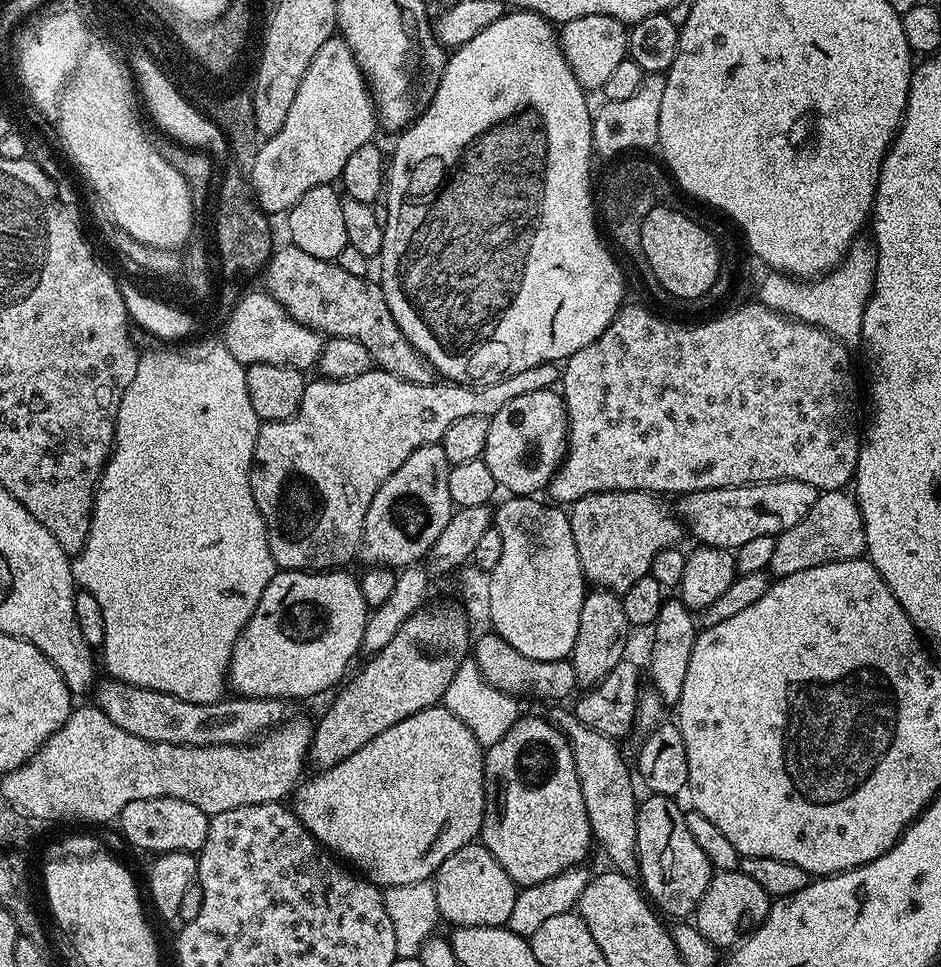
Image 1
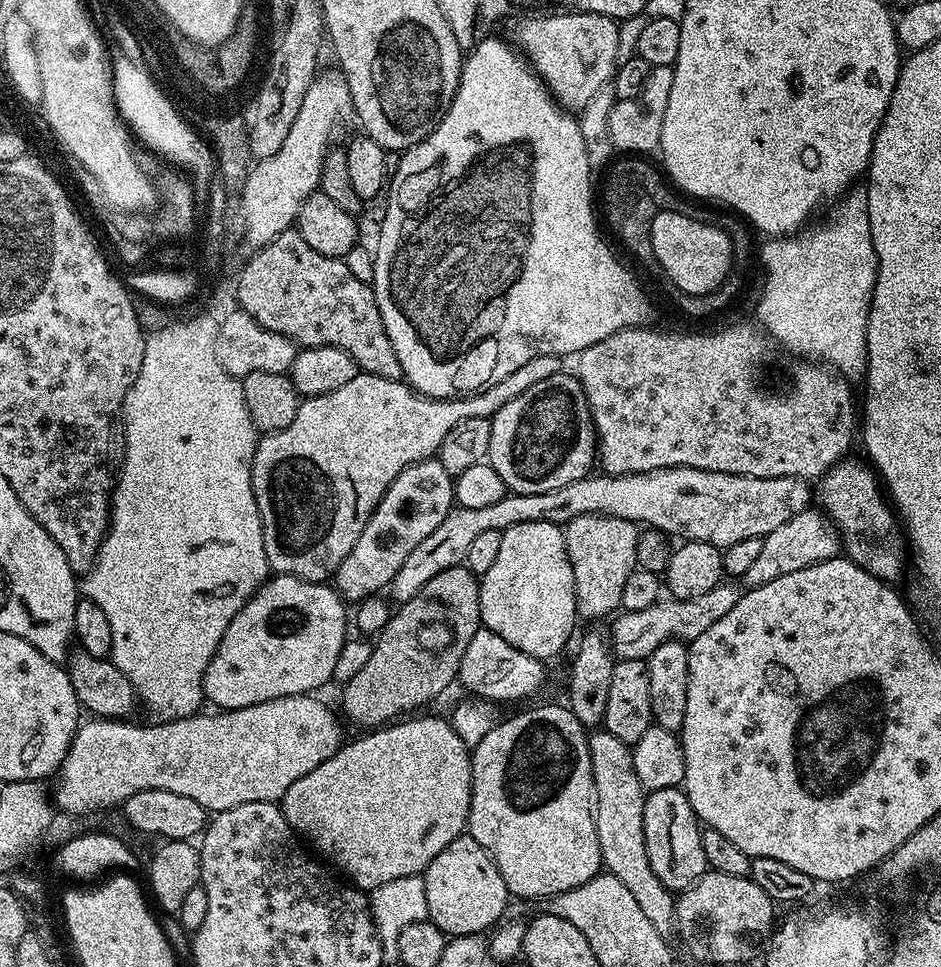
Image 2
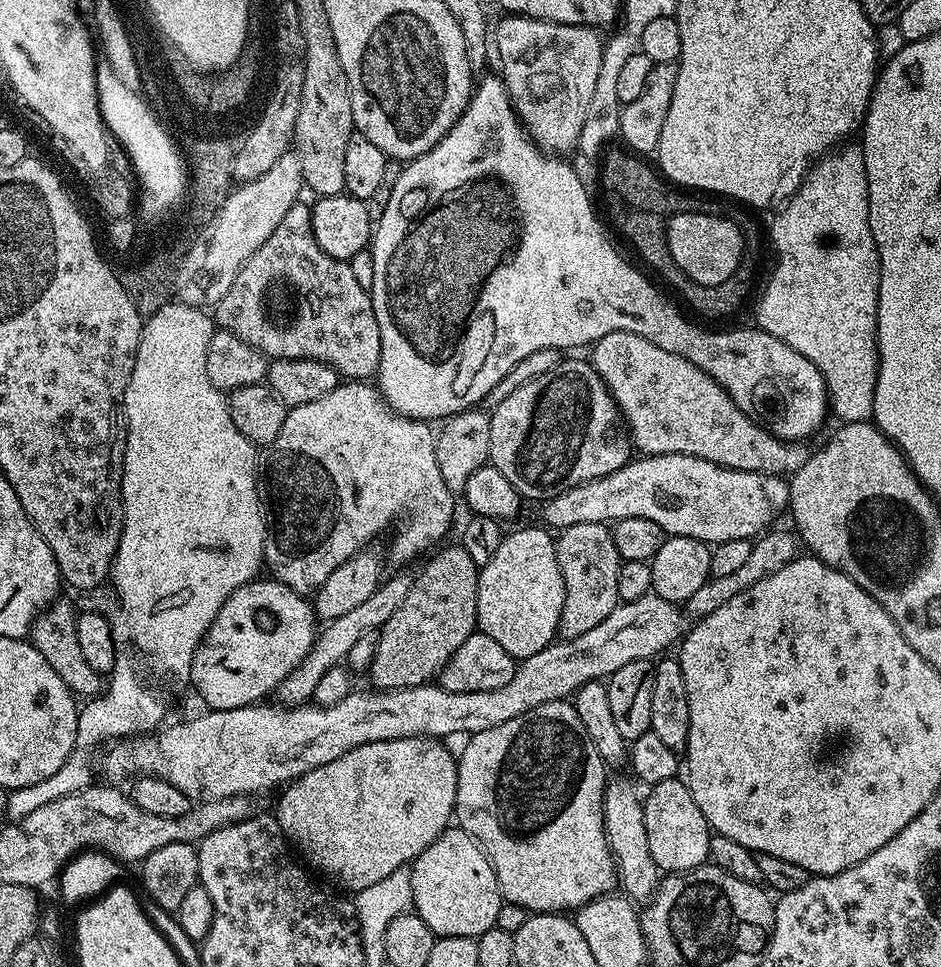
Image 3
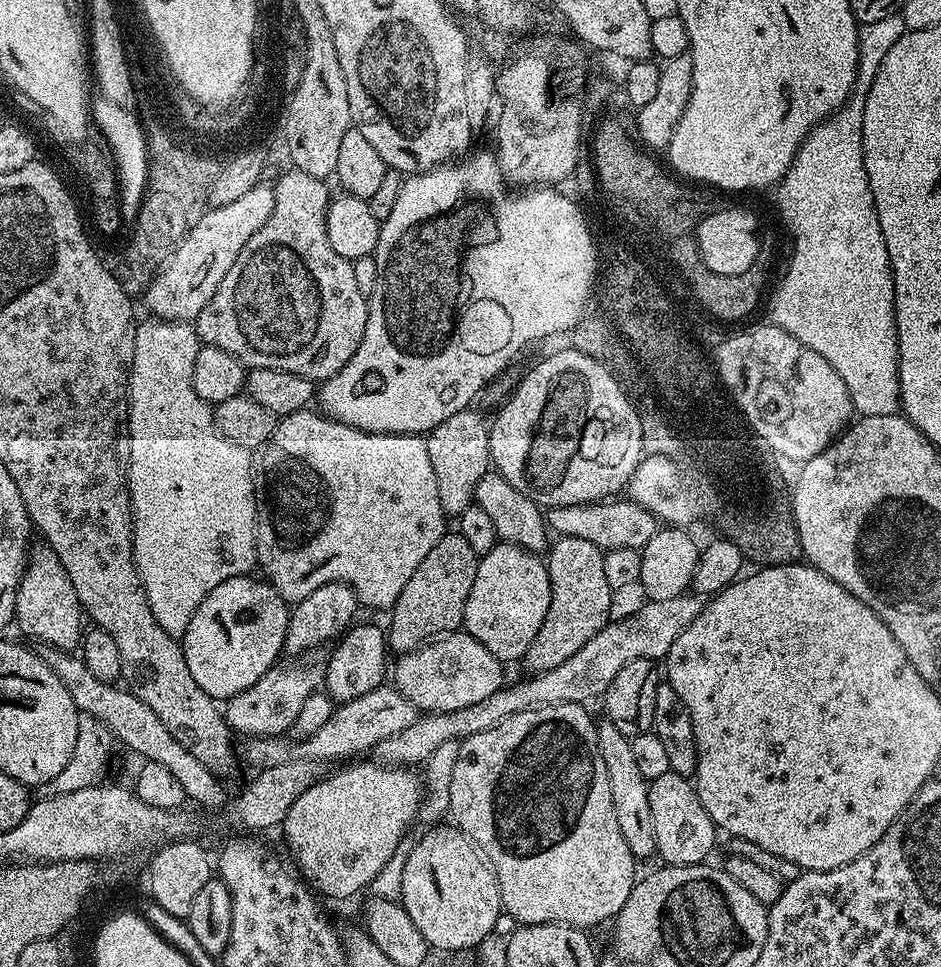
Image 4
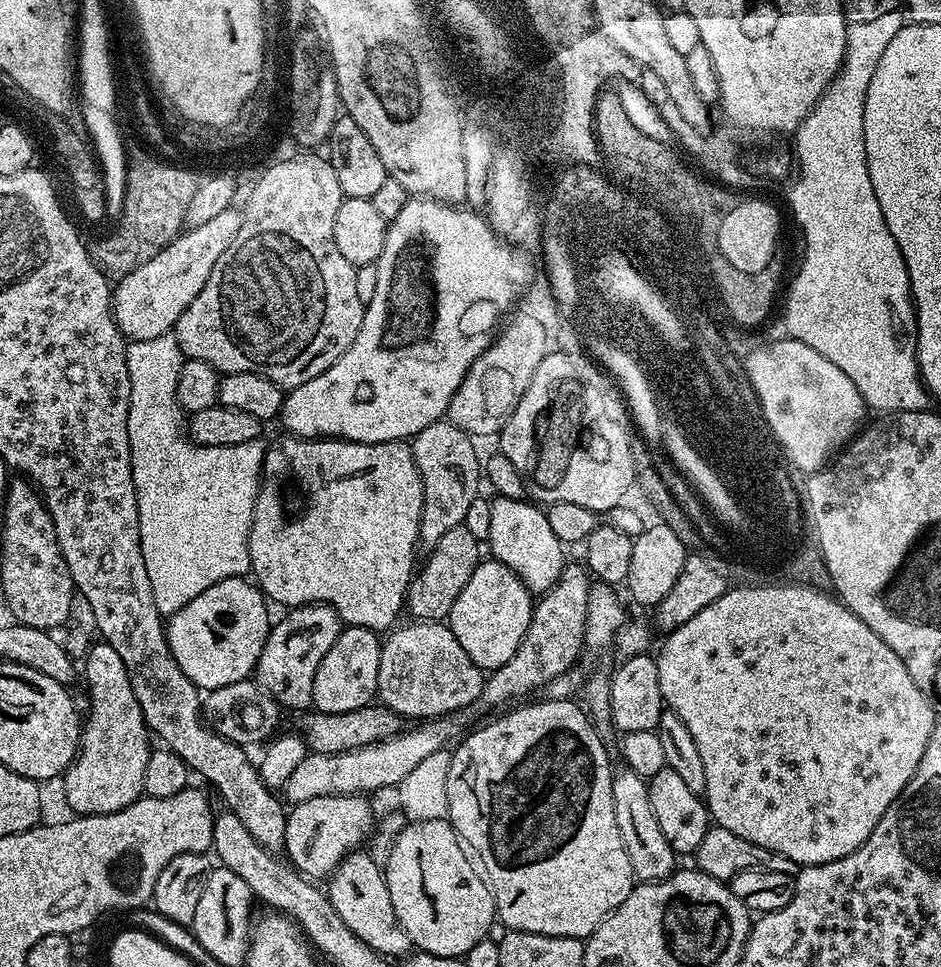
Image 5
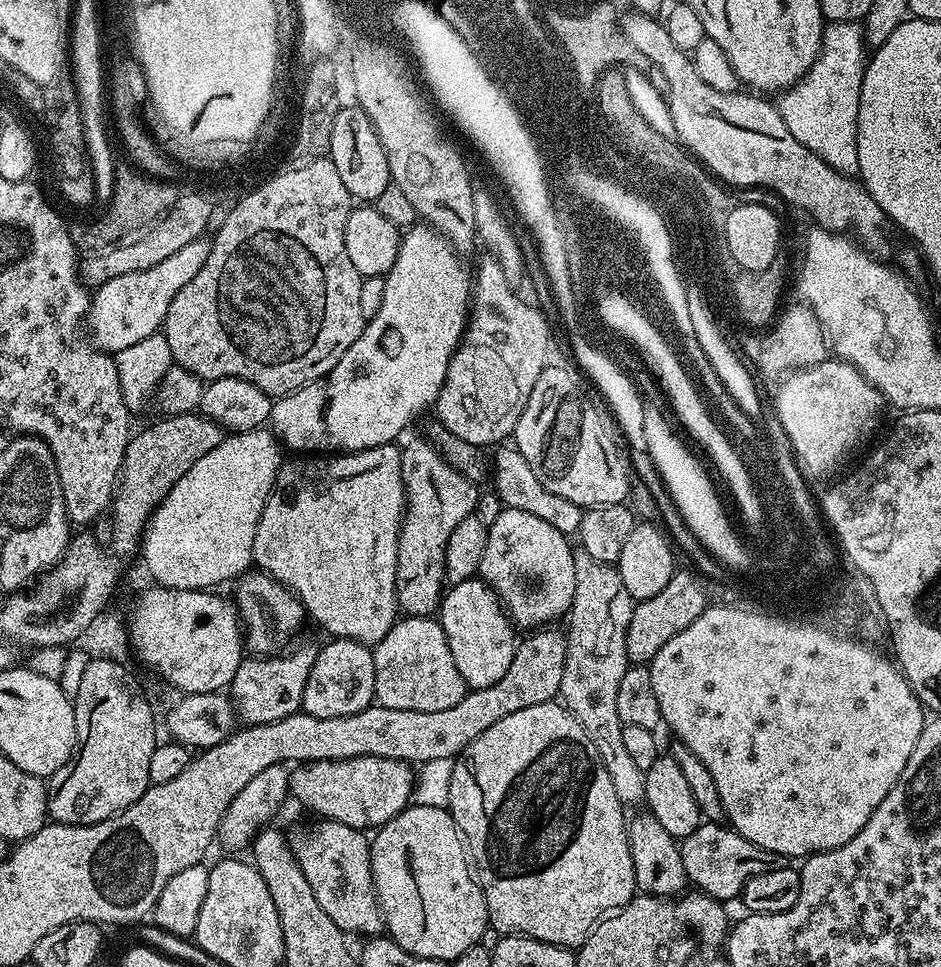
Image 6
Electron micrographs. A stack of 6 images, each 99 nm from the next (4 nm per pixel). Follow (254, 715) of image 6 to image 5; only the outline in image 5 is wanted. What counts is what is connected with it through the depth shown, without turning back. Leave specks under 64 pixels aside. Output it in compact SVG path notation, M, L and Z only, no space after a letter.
M302 604L285 613L277 624L275 621L271 625L266 646L262 646L262 654L256 663L254 679L276 699L281 709L293 708L300 714L312 708L314 674L318 674L326 650L334 646L342 630L342 621L329 604Z

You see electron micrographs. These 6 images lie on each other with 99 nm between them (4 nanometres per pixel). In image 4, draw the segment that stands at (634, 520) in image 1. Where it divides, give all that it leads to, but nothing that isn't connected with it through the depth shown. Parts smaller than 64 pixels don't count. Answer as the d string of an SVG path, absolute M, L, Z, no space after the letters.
M569 536L553 539L551 544L546 555L552 591L550 610L546 610L546 618L538 634L534 634L534 642L530 642L522 657L522 664L532 674L549 672L554 670L554 666L562 666L562 662L578 654L578 650L582 650L582 646L586 646L586 642L590 642L590 638L594 638L594 634L598 634L598 630L602 630L613 615L614 589L610 582L606 582L604 552L600 547L594 542L585 542L583 538Z

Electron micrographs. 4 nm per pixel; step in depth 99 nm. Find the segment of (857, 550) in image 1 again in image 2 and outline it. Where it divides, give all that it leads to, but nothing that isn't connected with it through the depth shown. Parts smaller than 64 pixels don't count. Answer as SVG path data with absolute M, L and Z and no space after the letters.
M809 506L802 514L794 514L790 522L785 522L783 526L778 526L778 530L763 537L762 551L742 577L743 587L749 589L766 586L766 582L774 582L774 578L782 578L782 574L794 574L794 570L806 570L806 566L833 560L835 556L841 555L841 552L840 533L837 532L836 525L823 511Z

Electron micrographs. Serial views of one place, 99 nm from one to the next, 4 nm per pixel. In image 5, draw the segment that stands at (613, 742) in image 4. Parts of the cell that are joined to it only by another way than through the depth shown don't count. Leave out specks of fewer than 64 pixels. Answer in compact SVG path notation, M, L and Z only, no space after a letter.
M620 766L612 773L612 793L614 794L614 818L618 818L618 830L622 834L622 842L626 846L626 854L630 858L632 875L637 881L651 882L664 880L677 871L678 853L666 842L666 834L662 834L662 826L658 826L658 818L654 818L654 809L650 806L648 781L643 780L634 770Z

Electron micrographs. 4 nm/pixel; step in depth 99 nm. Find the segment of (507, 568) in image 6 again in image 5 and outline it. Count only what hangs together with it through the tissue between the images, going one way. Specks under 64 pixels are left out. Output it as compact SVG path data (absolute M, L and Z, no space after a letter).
M496 496L492 500L490 534L486 544L487 547L492 547L491 555L501 560L510 570L514 570L514 574L533 594L549 592L558 582L566 566L565 545L560 543L558 534L554 534L547 511L527 499L515 500Z

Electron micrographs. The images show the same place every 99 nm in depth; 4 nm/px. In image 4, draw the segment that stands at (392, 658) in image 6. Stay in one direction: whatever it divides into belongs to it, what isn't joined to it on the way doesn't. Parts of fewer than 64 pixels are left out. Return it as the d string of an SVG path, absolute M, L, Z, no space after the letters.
M463 630L449 632L435 640L430 640L413 652L397 655L395 660L390 668L391 683L402 698L406 698L406 702L410 702L420 714L453 712L462 710L466 706L474 706L474 702L482 702L482 698L490 698L490 694L494 694L506 684L505 665L498 658L494 658L494 654L486 650L486 646L482 646L469 632Z

